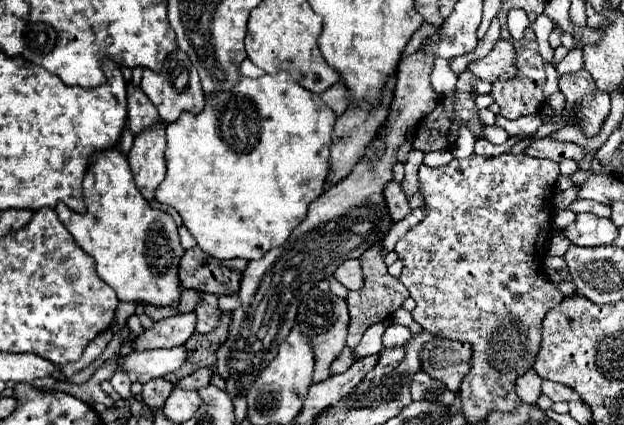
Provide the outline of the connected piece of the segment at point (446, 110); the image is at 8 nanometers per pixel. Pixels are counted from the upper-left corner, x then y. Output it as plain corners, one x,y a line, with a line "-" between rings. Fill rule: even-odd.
463,71
463,73
459,75
455,95
441,99
439,105
417,125
415,137
413,137
413,147
415,147
415,149
421,149
421,151
425,151
425,153
437,151
437,149
451,149
453,143
455,143
455,139
457,139
457,135
459,135
459,125
461,125
461,123
467,123
469,129
471,129
471,133
473,133
475,137
483,137
483,135
481,135
483,123
481,123
481,119
477,117
477,111
479,111
479,109
477,109
475,103
473,103
475,95
477,95
475,89
473,89
473,85
475,85
475,75
473,75
471,71

